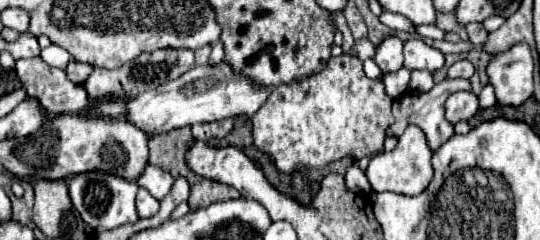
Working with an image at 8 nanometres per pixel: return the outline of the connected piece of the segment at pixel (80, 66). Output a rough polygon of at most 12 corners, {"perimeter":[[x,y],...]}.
{"perimeter":[[70,61],[66,75],[81,83],[92,73],[94,65]]}

